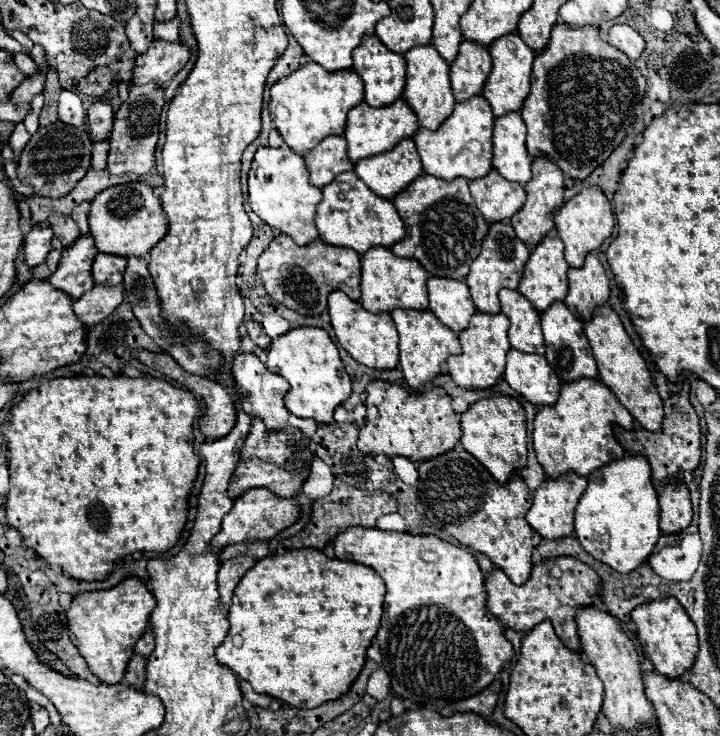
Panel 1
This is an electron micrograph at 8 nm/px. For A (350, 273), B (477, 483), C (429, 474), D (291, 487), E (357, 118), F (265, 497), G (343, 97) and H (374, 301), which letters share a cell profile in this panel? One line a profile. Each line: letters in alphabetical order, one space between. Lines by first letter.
A
B C
D
E
F
G
H

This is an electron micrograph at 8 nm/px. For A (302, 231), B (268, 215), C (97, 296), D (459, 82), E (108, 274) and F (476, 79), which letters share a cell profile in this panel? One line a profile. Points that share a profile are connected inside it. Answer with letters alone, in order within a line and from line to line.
A B
C
D F
E

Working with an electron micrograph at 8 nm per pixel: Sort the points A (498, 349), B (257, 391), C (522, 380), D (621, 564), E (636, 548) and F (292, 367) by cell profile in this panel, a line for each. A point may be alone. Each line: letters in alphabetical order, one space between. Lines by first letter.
A
B
C
D E
F

